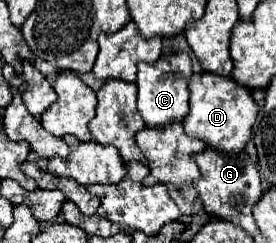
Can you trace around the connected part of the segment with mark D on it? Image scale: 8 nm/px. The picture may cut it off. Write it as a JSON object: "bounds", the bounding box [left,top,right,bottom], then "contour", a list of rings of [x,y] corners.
{"bounds":[183,72,257,152],"contour":[[[197,72],[189,78],[189,114],[183,124],[189,136],[203,138],[203,142],[219,152],[239,152],[251,138],[251,128],[257,118],[257,104],[251,90],[233,82],[231,76],[217,76],[211,72]]]}

